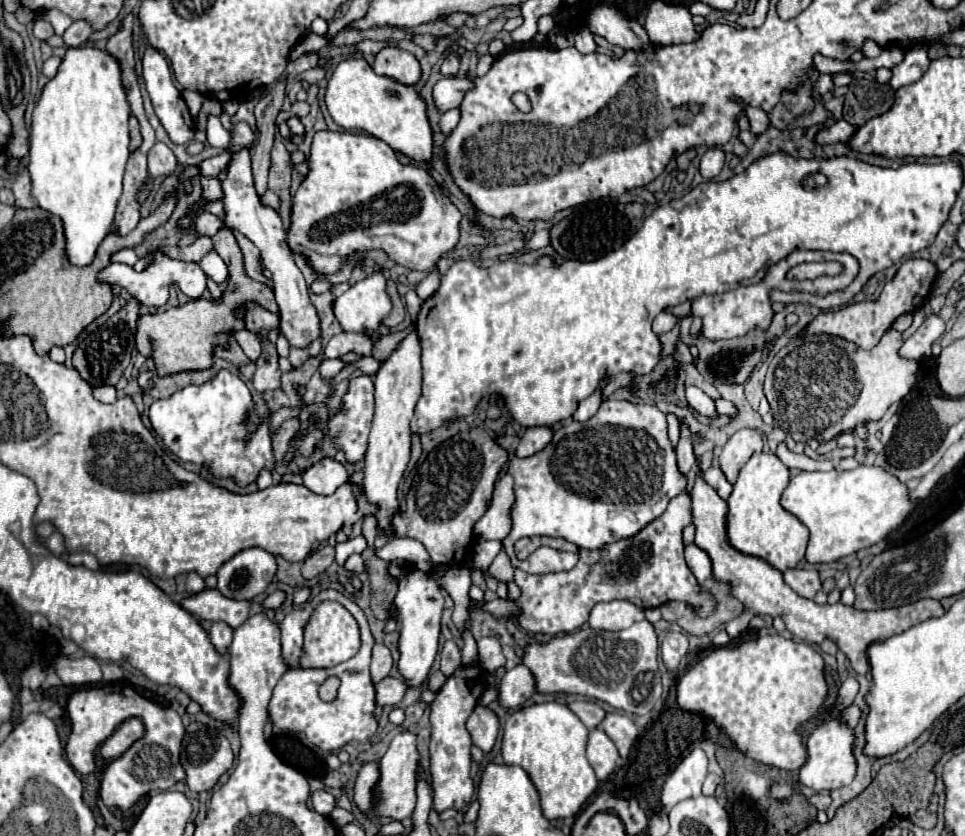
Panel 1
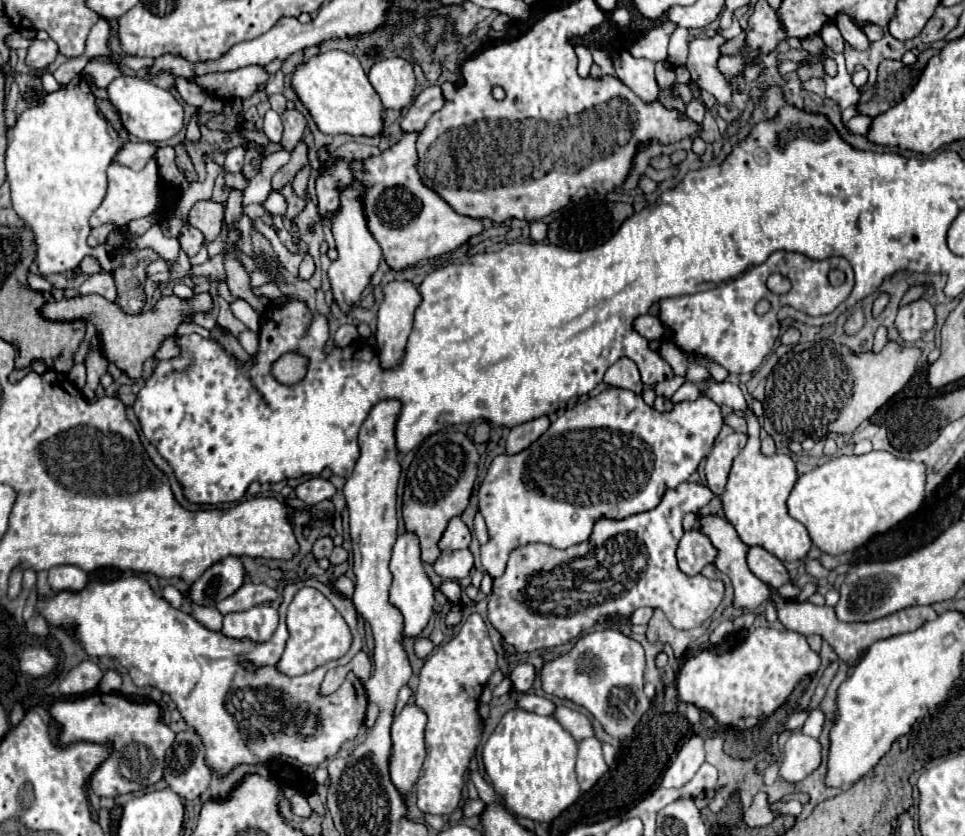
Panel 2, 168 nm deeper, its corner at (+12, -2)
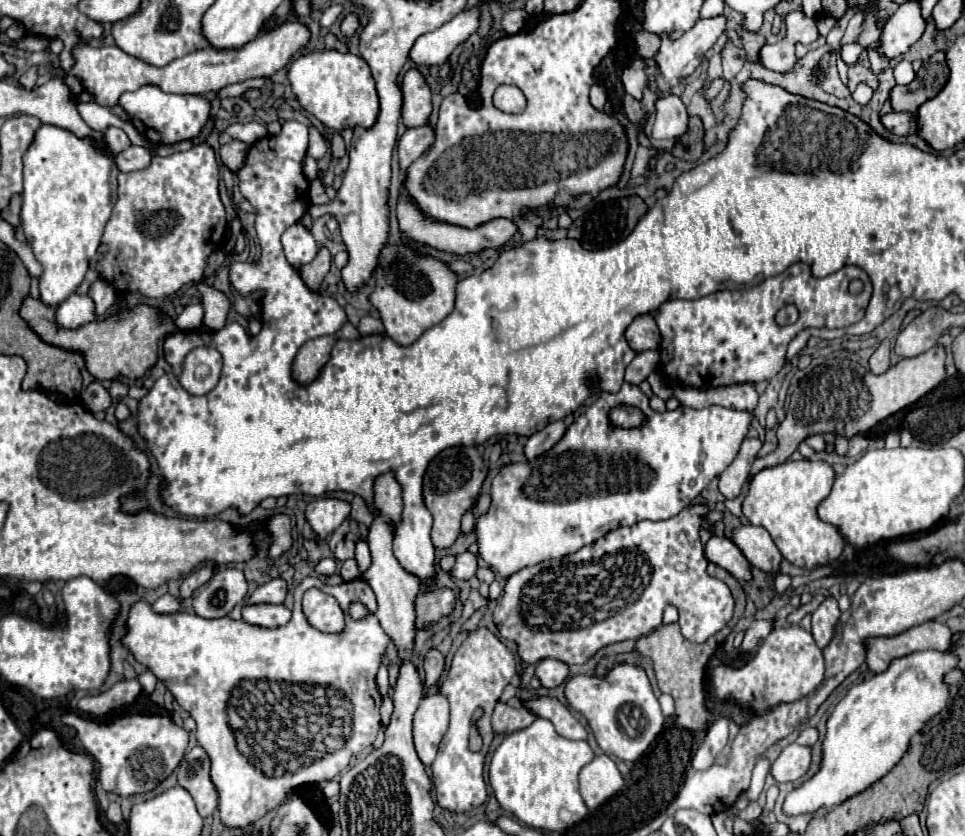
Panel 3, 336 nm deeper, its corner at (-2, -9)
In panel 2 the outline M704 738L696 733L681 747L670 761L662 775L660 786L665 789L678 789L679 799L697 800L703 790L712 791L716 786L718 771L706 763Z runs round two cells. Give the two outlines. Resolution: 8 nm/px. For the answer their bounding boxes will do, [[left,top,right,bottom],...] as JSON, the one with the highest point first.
[[660,733,706,789],[678,763,718,800]]

